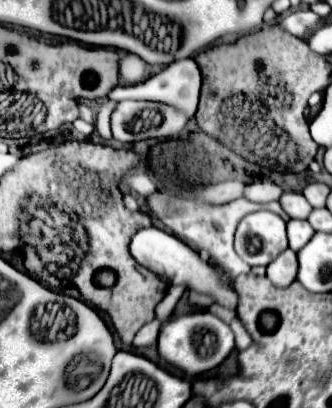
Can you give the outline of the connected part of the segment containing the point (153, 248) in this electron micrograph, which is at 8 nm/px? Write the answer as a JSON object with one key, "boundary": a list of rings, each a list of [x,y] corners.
{"boundary":[[[149,226],[149,228],[141,228],[133,240],[131,240],[131,248],[129,248],[131,256],[145,268],[149,268],[151,272],[155,272],[157,276],[161,276],[165,282],[169,284],[181,284],[187,282],[187,288],[195,288],[197,292],[205,292],[211,294],[215,298],[217,304],[225,306],[225,308],[235,308],[237,306],[237,292],[231,286],[223,286],[223,282],[219,280],[217,272],[211,268],[209,262],[203,262],[199,258],[199,254],[195,250],[191,250],[187,244],[183,244],[181,240],[177,240],[173,234]]]}

